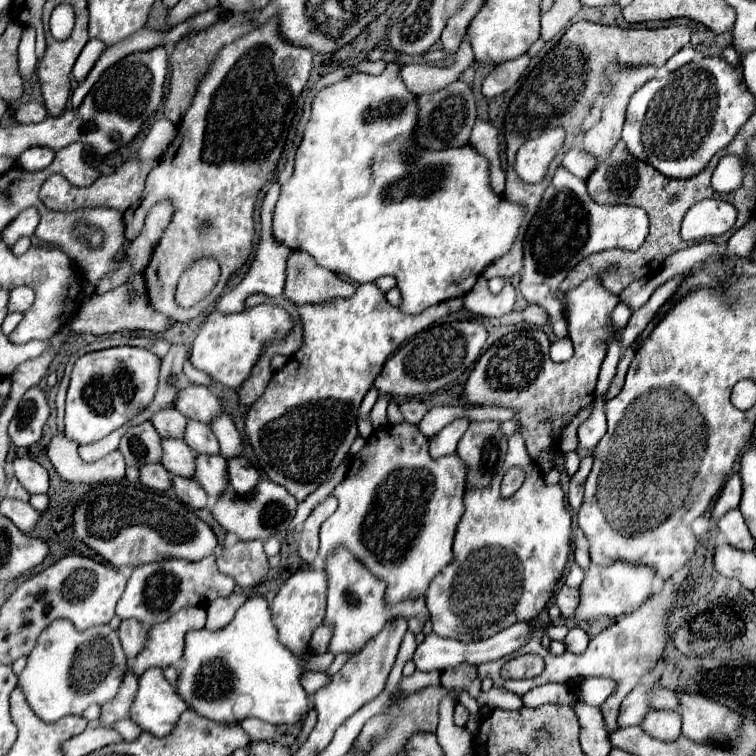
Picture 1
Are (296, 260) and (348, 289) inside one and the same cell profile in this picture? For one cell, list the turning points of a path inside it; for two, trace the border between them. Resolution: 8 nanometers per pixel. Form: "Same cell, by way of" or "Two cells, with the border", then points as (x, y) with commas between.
Same cell, by way of (307, 265)

